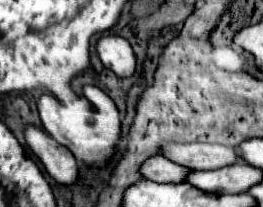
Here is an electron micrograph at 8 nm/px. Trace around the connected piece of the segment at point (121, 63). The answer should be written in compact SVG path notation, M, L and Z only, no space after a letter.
M109 35L97 41L97 53L107 69L111 69L117 77L131 77L135 73L135 53L127 39Z

